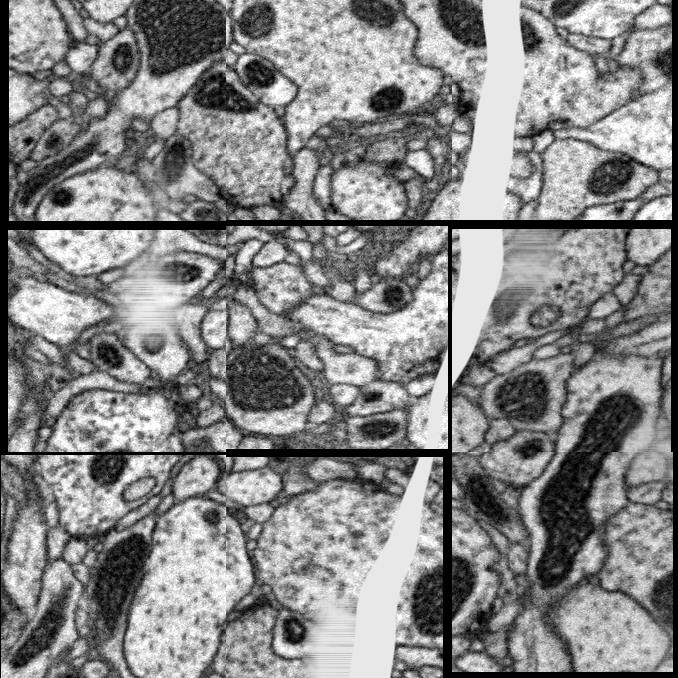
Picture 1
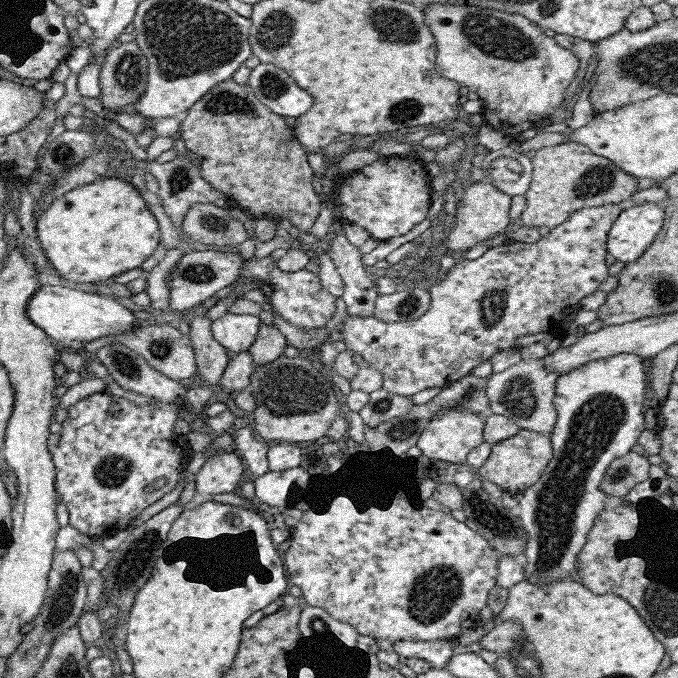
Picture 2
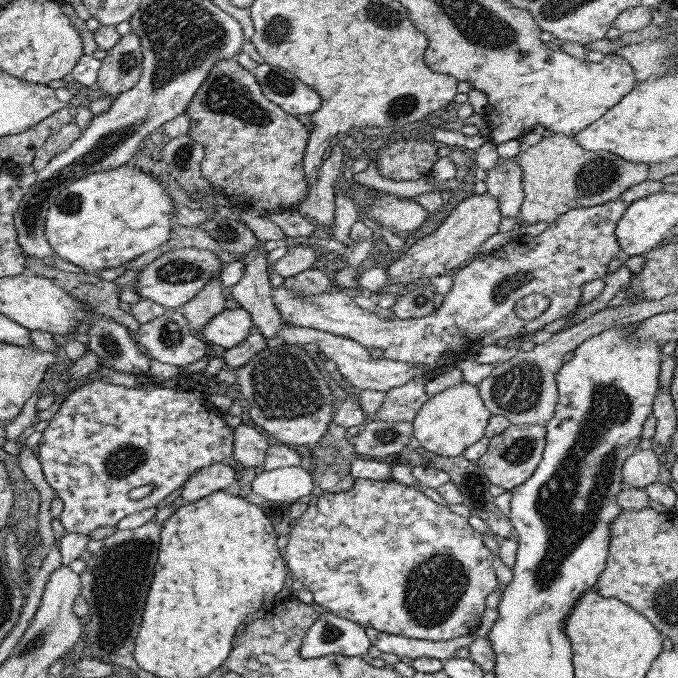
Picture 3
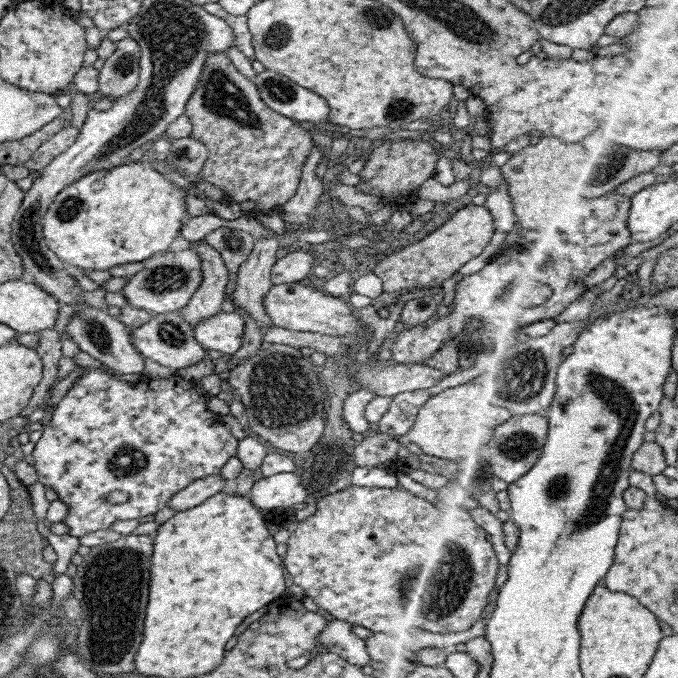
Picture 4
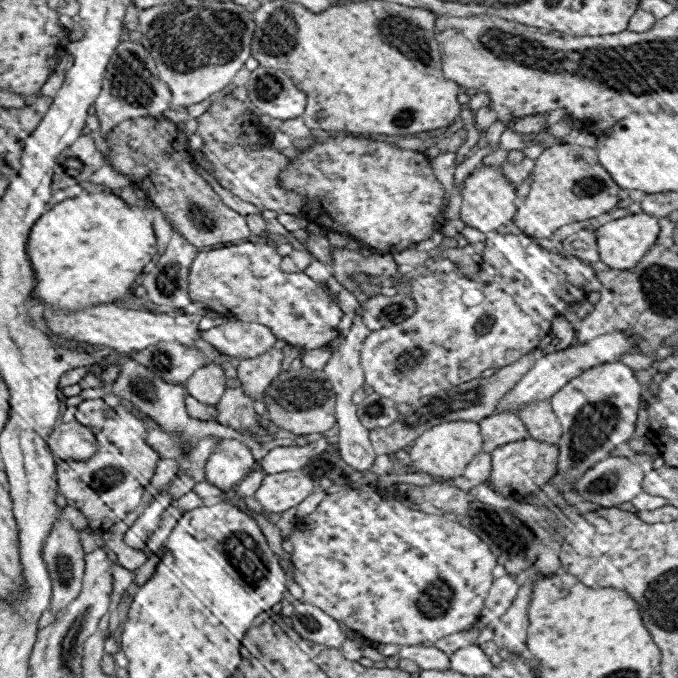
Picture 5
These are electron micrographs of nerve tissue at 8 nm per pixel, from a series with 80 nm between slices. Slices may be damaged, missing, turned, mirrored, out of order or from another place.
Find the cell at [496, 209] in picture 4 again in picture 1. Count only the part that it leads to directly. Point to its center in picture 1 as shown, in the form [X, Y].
[528, 189]

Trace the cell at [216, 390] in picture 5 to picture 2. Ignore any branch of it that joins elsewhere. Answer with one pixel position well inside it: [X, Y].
[210, 360]

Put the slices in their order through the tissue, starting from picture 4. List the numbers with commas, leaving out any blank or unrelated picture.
4, 3, 1, 2, 5

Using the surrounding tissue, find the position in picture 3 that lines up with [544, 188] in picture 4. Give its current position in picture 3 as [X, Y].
[547, 181]

